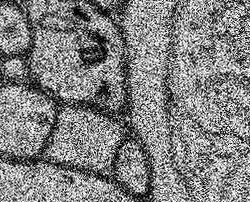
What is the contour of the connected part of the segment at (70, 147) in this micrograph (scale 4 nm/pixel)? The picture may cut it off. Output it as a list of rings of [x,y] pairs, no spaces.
[[[65,104],[60,107],[53,134],[49,134],[46,159],[73,170],[106,176],[113,170],[117,149],[125,139],[125,124],[112,113],[102,112],[84,104]]]

